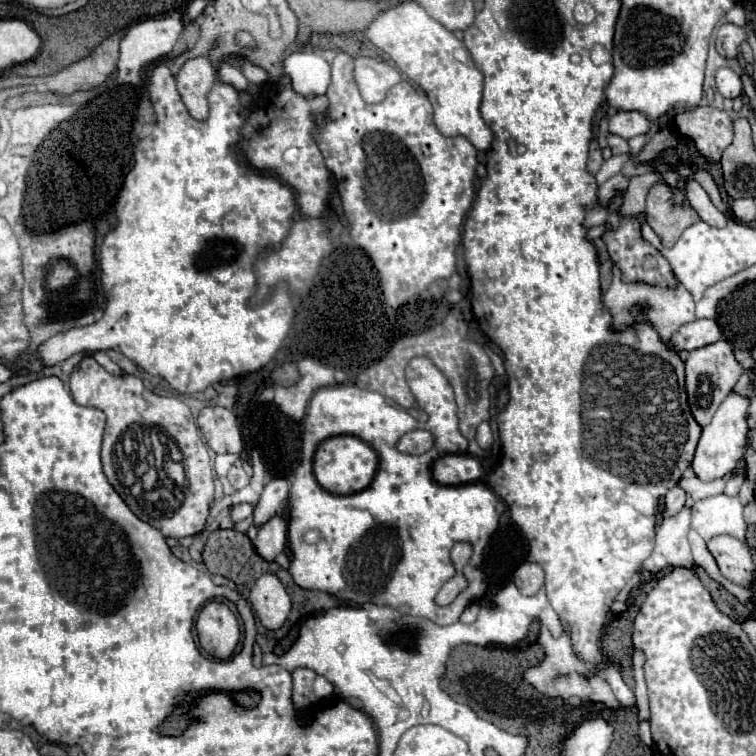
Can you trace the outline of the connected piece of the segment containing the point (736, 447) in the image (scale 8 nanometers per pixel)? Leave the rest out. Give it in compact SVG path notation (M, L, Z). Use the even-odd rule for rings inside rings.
M729 394L723 404L719 406L719 410L715 412L713 420L709 422L709 426L703 428L691 468L697 474L699 480L715 480L715 478L723 478L725 474L729 474L735 464L743 458L745 452L745 436L747 436L747 406L749 400L737 396L737 394Z

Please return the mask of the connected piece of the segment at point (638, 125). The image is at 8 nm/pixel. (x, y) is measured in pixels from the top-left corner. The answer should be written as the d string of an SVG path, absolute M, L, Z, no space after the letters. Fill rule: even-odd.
M617 112L615 116L609 118L609 132L617 134L625 140L645 134L649 130L651 122L641 114L641 112Z

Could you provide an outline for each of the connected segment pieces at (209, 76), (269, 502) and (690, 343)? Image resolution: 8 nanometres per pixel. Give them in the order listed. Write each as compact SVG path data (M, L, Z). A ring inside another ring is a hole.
M207 58L187 60L177 74L177 90L187 108L187 112L195 120L205 120L209 114L207 94L217 80L217 72Z
M273 478L265 486L265 490L253 510L253 526L263 526L269 518L273 518L277 508L287 500L289 488L291 488L291 484L287 478Z
M693 320L689 324L683 324L669 340L669 346L677 352L681 350L695 350L701 346L707 346L711 342L721 340L721 332L715 320Z

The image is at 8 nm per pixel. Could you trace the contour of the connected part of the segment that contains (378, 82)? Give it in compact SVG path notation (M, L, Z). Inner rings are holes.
M367 56L355 58L353 74L359 86L359 92L367 104L381 102L387 96L389 88L401 82L401 74L395 66Z

